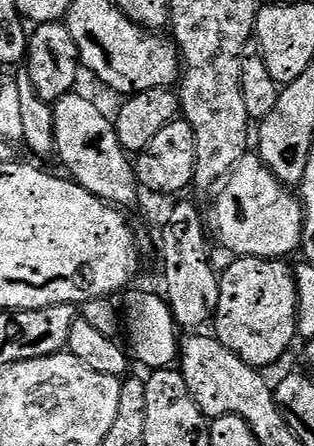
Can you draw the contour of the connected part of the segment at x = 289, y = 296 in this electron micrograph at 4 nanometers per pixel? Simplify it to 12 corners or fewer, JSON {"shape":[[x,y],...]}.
{"shape":[[286,259],[222,269],[213,335],[267,370],[296,343]]}

